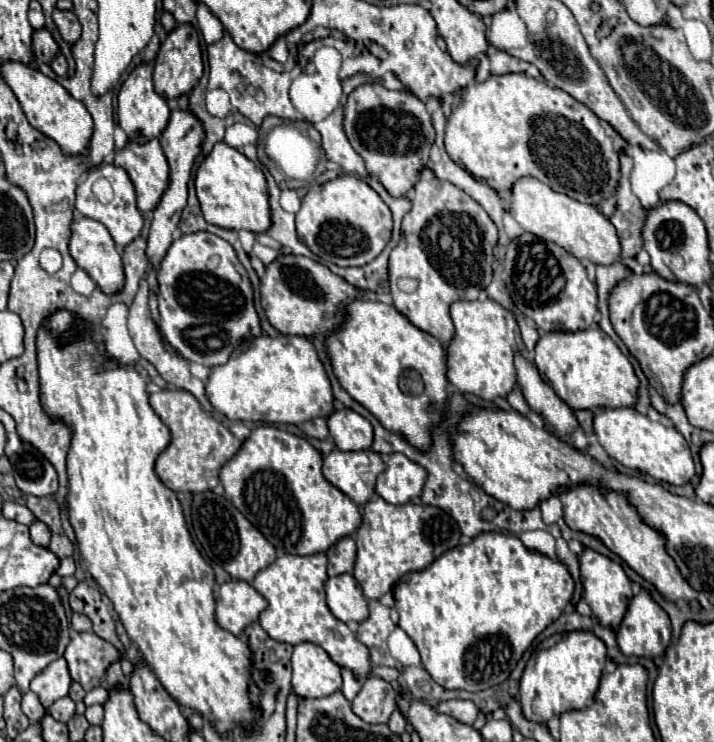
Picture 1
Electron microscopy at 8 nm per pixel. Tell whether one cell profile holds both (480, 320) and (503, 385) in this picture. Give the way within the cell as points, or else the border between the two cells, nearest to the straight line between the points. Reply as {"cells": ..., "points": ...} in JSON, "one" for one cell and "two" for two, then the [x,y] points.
{"cells":"one","points":[[499,367],[507,382]]}

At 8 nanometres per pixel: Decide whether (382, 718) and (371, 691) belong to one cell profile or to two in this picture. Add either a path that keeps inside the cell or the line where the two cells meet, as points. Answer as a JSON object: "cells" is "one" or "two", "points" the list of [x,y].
{"cells":"one","points":[[380,718]]}

